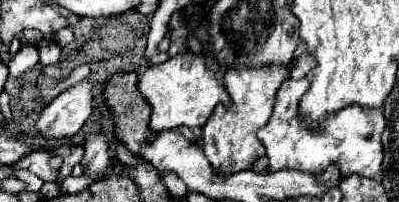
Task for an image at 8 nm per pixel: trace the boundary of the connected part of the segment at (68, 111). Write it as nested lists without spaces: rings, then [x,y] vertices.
[[[83,80],[73,88],[59,94],[51,104],[41,110],[35,124],[37,134],[47,140],[63,140],[65,136],[75,136],[93,110],[91,80]]]

